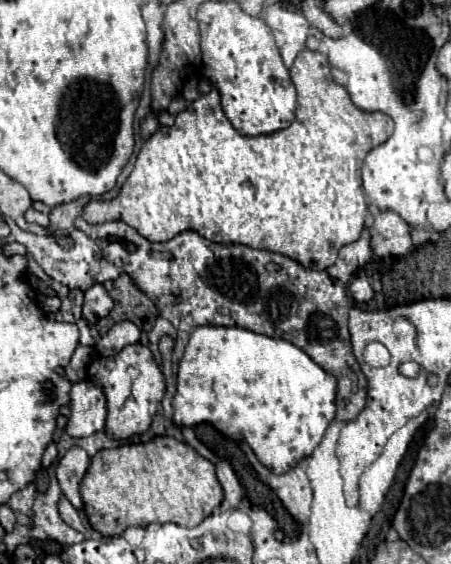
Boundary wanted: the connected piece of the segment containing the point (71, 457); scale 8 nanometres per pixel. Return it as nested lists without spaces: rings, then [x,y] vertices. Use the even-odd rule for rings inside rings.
[[[72,448],[66,452],[64,458],[60,458],[58,468],[56,468],[56,476],[58,476],[58,484],[64,492],[64,496],[68,498],[68,502],[76,508],[82,510],[82,496],[80,496],[80,482],[86,474],[90,466],[90,456],[82,450],[82,448]]]

